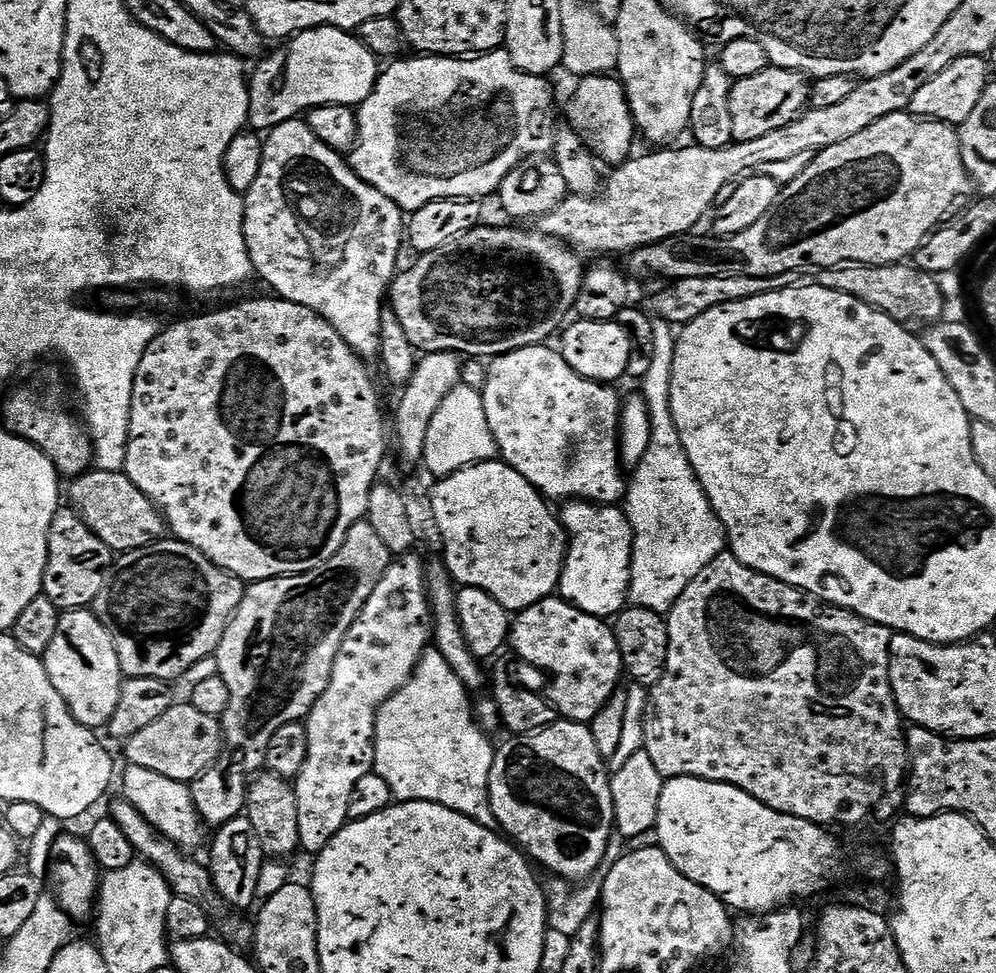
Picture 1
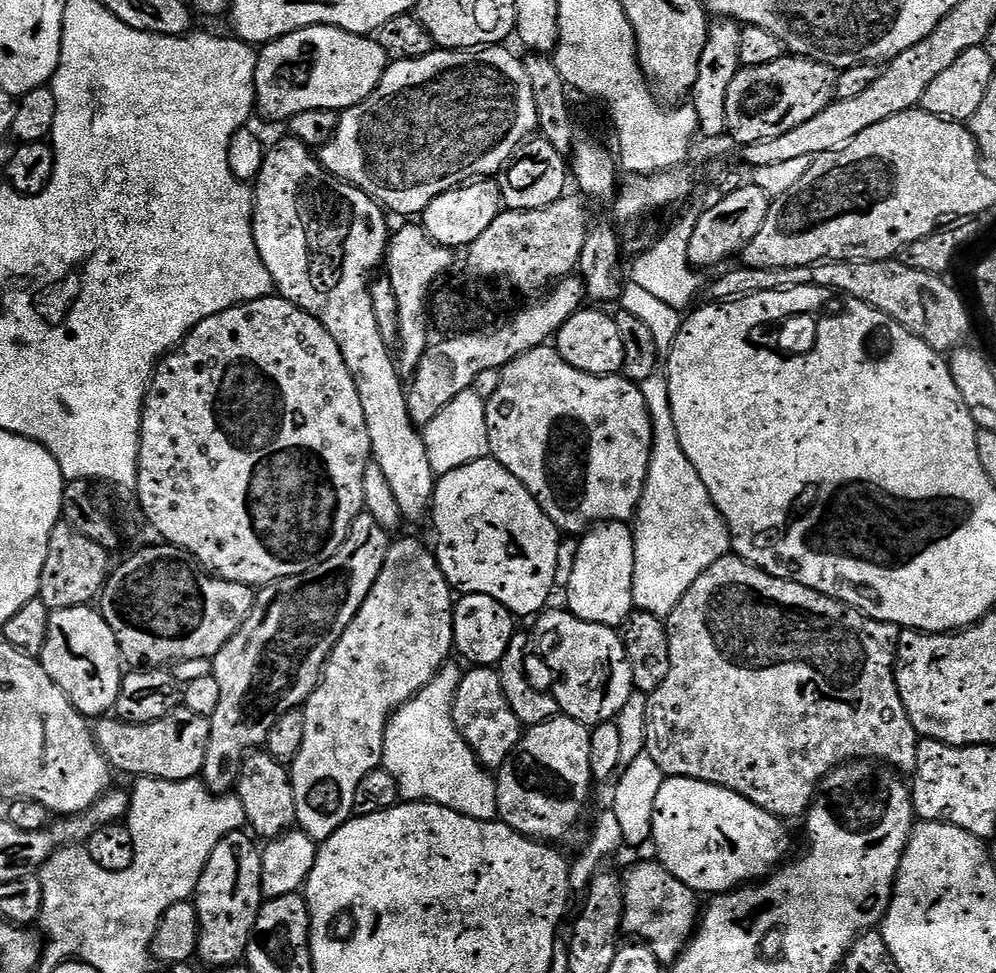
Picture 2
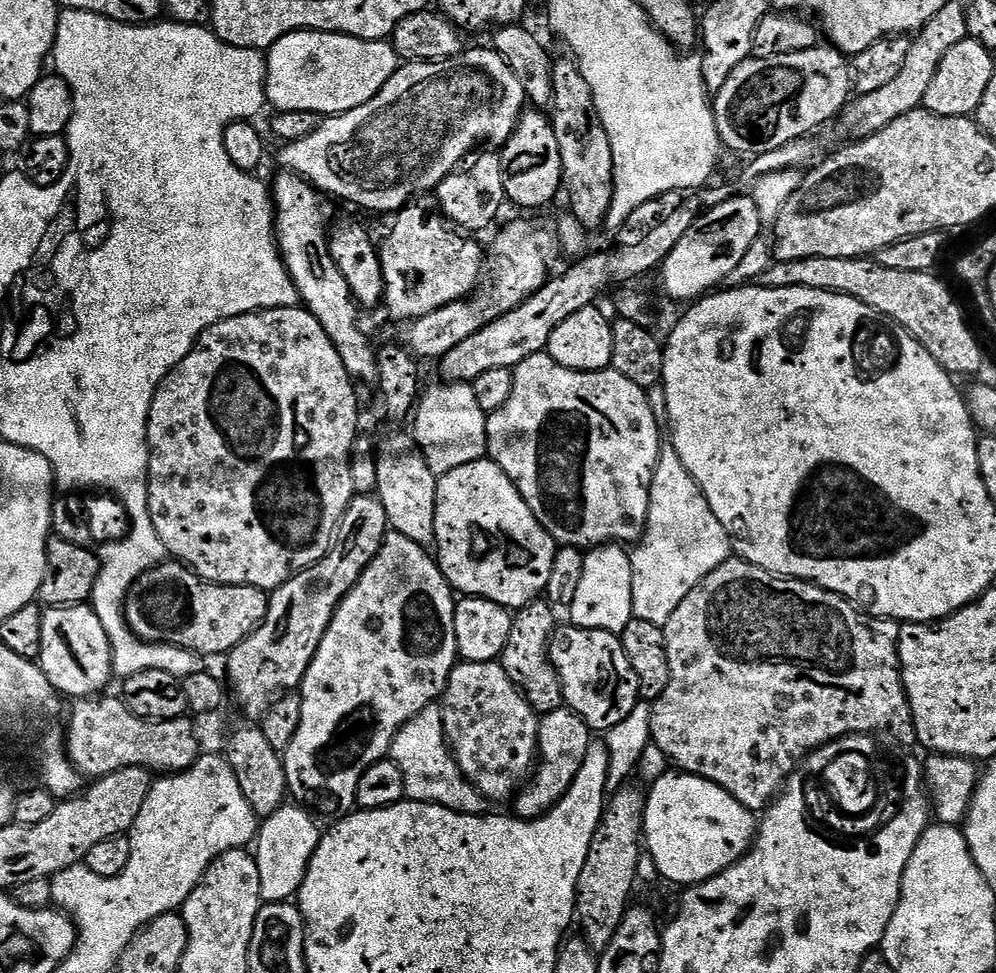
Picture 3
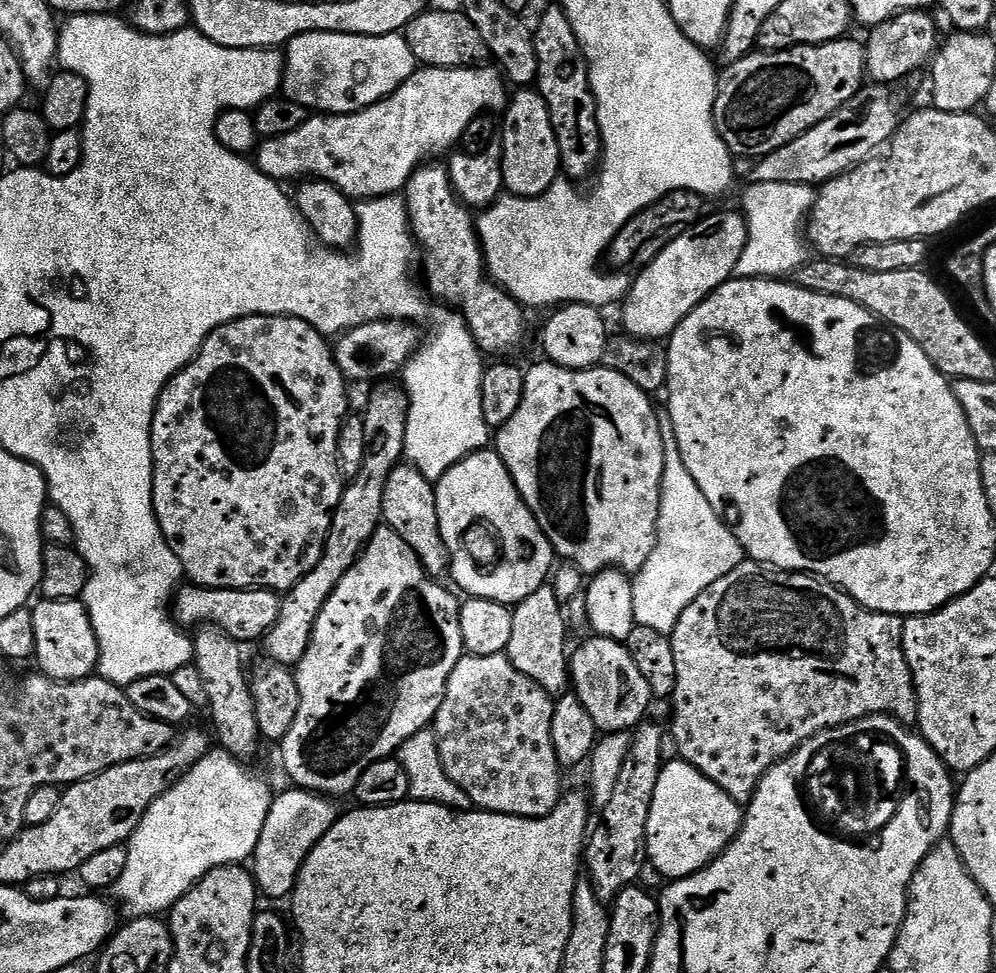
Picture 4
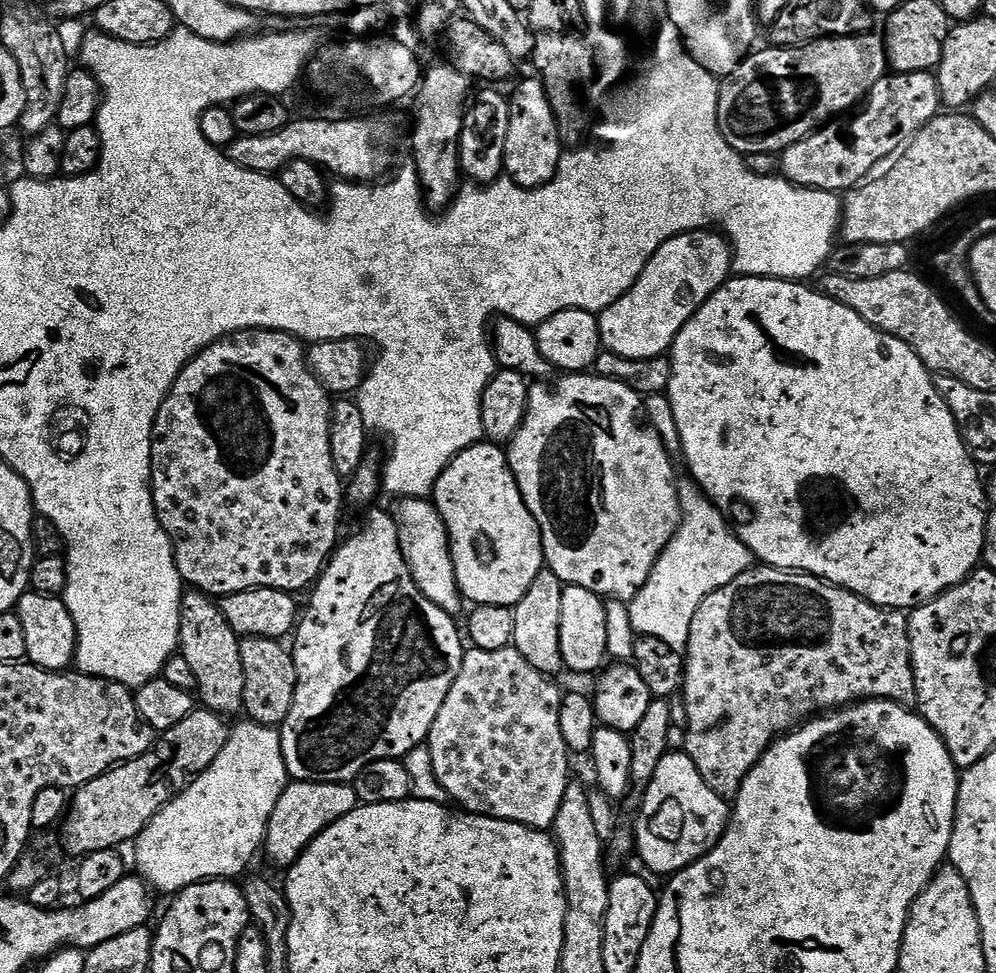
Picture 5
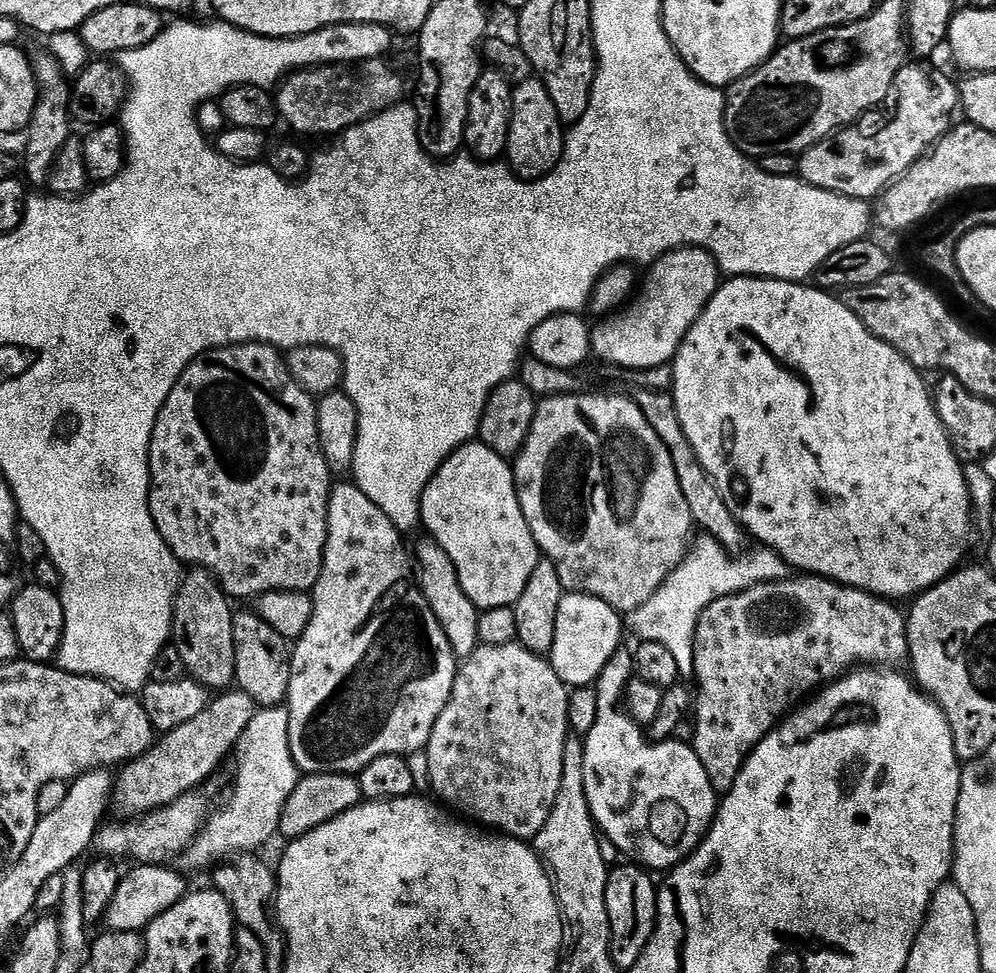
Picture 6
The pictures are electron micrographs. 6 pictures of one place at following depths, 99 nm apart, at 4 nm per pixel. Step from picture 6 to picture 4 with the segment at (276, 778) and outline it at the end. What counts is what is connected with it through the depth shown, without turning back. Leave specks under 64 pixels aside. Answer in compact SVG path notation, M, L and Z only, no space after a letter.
M210 750L173 788L166 790L149 808L134 834L126 842L128 861L122 878L111 888L115 903L125 917L160 916L167 913L212 868L251 861L274 799L264 780L251 776L241 761L229 752Z

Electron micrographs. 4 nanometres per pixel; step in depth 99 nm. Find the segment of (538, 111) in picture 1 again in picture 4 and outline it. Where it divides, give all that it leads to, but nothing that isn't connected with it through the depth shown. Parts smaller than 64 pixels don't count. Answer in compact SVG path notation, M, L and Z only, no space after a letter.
M421 67L410 78L406 78L406 82L402 82L394 94L379 100L374 106L364 108L361 112L350 112L347 116L316 114L298 126L298 130L264 140L254 153L254 163L262 174L274 181L295 181L297 178L325 180L338 186L338 190L342 190L349 198L359 198L361 201L403 193L414 170L440 158L443 152L451 153L459 145L456 143L463 138L472 120L478 119L483 112L499 113L507 105L510 92L506 81L495 67L488 67Z

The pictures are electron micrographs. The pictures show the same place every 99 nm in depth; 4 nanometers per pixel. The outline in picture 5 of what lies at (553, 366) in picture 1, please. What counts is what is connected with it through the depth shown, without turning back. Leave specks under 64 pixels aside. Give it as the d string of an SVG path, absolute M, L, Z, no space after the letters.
M564 374L559 378L560 381L557 379L555 382L536 382L529 387L525 418L506 448L508 464L512 467L518 490L530 514L534 514L540 527L547 571L555 574L565 586L582 586L582 590L590 590L612 602L631 602L646 582L646 578L650 578L662 550L666 550L680 525L680 489L678 475L676 476L675 470L672 469L674 460L664 448L660 435L648 423L644 414L644 400L637 392L630 390L630 386L595 374Z

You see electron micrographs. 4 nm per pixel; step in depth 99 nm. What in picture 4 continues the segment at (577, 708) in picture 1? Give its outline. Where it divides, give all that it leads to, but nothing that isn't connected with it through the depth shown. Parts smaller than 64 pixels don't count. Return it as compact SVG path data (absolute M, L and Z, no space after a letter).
M593 635L580 649L570 656L572 674L571 691L586 706L586 714L594 718L597 729L601 733L628 732L645 719L648 707L654 704L650 686L646 686L646 678L638 666L634 666L634 658L630 658L627 647L621 641L611 640L605 636Z

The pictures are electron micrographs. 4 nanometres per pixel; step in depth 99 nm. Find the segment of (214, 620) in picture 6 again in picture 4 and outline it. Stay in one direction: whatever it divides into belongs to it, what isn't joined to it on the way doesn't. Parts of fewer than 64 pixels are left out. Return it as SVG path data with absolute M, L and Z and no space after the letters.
M205 624L203 627L199 629L195 633L194 639L191 641L190 644L190 656L191 659L194 661L196 665L196 669L198 670L198 674L202 674L202 683L206 685L206 694L208 695L208 706L206 709L207 715L212 715L212 724L214 727L216 727L216 736L214 732L214 740L216 743L216 740L221 749L223 751L229 752L232 757L234 757L235 760L241 761L241 762L249 762L248 760L252 760L256 756L256 751L259 750L260 744L262 745L262 737L260 735L260 731L258 730L258 718L254 714L254 698L252 697L252 685L250 683L250 676L249 673L246 671L244 672L244 656L242 653L240 653L240 648L242 648L241 641L235 640L234 638L230 638L230 634L226 634L222 631L222 629L217 628L215 624Z

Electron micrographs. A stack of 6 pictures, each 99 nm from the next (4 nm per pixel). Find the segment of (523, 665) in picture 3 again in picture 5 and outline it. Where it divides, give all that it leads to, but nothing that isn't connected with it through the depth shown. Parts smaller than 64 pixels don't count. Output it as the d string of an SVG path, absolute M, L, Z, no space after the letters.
M541 570L538 578L534 578L534 582L530 582L526 594L522 594L520 601L512 608L514 614L514 638L511 647L516 648L518 654L522 654L522 658L526 658L526 662L530 662L530 666L534 666L534 670L538 670L544 676L553 678L559 677L559 672L563 673L565 671L564 659L562 658L562 640L560 638L562 594L565 587L565 584L555 574L547 570Z

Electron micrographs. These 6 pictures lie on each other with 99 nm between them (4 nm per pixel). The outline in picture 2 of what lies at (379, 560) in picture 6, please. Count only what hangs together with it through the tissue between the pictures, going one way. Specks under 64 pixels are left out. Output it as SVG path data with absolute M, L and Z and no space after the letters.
M400 540L397 544L395 541L388 549L386 562L382 566L382 574L378 574L378 582L374 582L370 594L366 594L366 602L362 602L358 614L352 619L350 626L346 626L342 638L334 646L334 650L324 667L324 673L320 675L320 684L314 690L314 694L310 694L307 704L302 709L306 718L306 738L302 738L302 750L298 750L295 760L290 765L290 771L292 773L292 785L294 786L296 822L299 831L305 832L312 840L323 842L330 839L345 822L352 819L354 815L354 793L358 790L358 782L362 782L362 778L366 778L366 774L370 774L376 768L381 767L384 759L384 735L386 734L388 717L392 715L395 709L400 708L413 696L418 695L435 678L440 667L449 663L454 652L452 642L453 607L454 589L442 574L435 555L429 549L427 552L416 540Z

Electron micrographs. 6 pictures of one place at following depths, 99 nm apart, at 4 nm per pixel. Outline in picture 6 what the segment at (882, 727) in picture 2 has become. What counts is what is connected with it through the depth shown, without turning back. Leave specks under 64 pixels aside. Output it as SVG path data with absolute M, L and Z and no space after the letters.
M793 578L790 580L783 580L782 582L766 582L765 584L755 584L750 586L746 590L741 592L735 592L730 594L726 598L718 598L714 602L710 602L710 606L706 606L706 610L702 614L702 618L698 622L696 627L696 633L694 634L694 717L696 716L696 733L690 737L690 743L692 749L698 754L698 758L702 762L702 766L706 770L706 778L710 778L710 786L714 786L714 790L718 794L729 792L734 786L734 782L738 778L740 768L748 761L750 753L756 749L756 747L762 743L764 739L772 732L773 728L777 724L781 723L803 701L805 698L811 697L817 690L829 685L834 680L839 680L841 676L861 667L861 666L879 666L882 668L895 669L900 666L900 663L905 663L908 660L908 622L903 611L899 612L897 605L891 600L883 599L879 596L872 596L868 592L864 592L861 588L846 588L842 584L837 584L835 580L826 580L823 578Z

